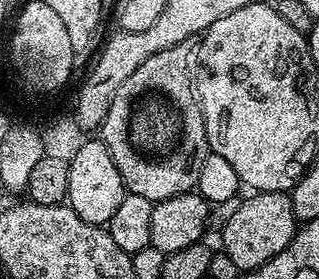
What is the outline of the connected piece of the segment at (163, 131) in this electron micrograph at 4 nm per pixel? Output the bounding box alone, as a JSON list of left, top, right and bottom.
[100,42,208,203]

